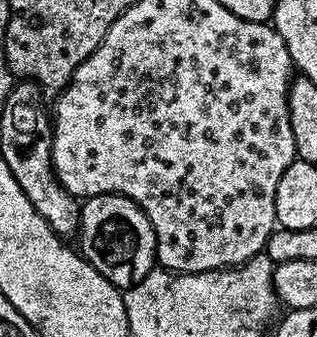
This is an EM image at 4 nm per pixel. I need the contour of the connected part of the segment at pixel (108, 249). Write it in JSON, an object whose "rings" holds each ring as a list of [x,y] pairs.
{"rings":[[[92,195],[80,208],[79,254],[115,287],[135,287],[156,263],[156,238],[146,213],[125,195]]]}

